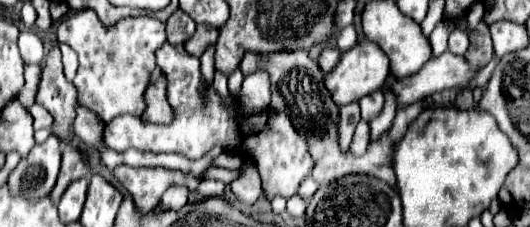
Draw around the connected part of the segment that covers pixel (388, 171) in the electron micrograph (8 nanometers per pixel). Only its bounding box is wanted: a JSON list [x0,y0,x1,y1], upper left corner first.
[240,51,424,189]

